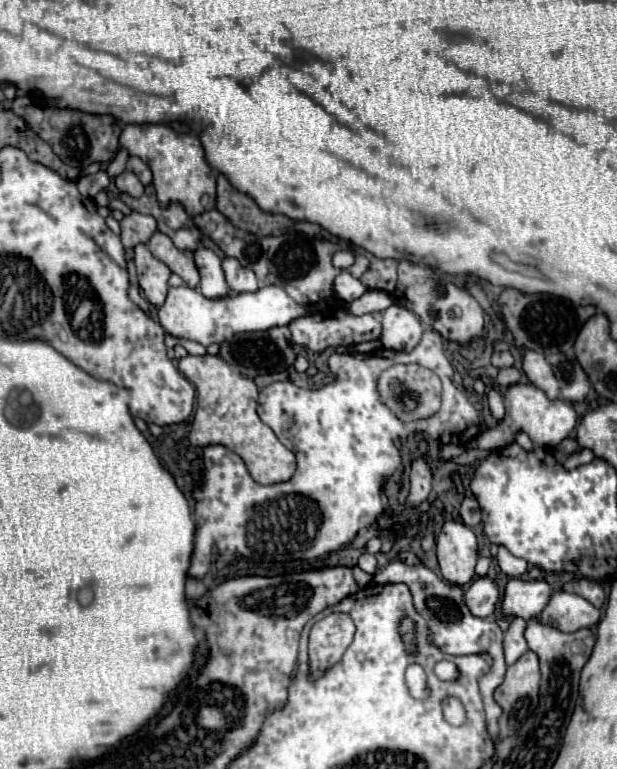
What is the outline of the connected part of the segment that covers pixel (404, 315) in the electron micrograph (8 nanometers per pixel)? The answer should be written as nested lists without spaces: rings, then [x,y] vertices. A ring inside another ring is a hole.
[[[390,305],[382,317],[380,343],[392,351],[412,351],[422,339],[422,325],[412,311],[402,305]]]

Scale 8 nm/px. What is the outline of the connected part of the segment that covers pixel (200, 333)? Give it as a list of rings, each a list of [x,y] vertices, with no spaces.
[[[180,285],[168,289],[166,303],[158,309],[158,321],[164,327],[164,331],[172,337],[190,339],[208,347],[212,343],[222,343],[224,339],[230,339],[236,333],[266,331],[268,327],[288,325],[292,319],[304,313],[306,307],[292,303],[292,299],[288,299],[288,293],[276,285],[266,285],[252,293],[234,293],[218,299],[208,299],[198,289]]]

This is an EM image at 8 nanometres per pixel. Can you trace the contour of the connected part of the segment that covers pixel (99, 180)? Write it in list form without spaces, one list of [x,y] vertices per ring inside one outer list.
[[[98,171],[96,175],[86,175],[78,179],[78,189],[84,197],[94,197],[100,189],[106,189],[110,183],[106,171]]]

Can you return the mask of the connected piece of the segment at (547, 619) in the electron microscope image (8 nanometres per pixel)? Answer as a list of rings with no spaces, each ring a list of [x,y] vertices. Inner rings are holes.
[[[556,591],[548,607],[540,615],[540,623],[552,625],[564,633],[572,633],[584,627],[594,627],[598,621],[600,621],[600,611],[592,607],[592,603],[566,591]]]

